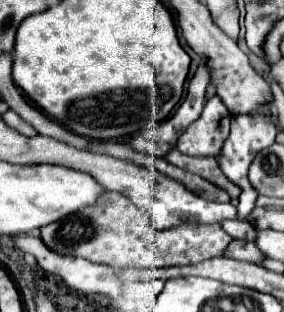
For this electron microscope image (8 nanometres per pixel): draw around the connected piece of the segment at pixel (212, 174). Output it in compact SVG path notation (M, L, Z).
M173 149L165 159L167 159L167 161L171 159L173 165L177 165L177 167L181 167L181 169L185 169L185 171L191 171L191 173L195 173L195 175L205 177L205 179L211 181L213 185L225 189L233 199L237 199L239 193L241 193L241 189L239 189L233 181L229 181L229 179L223 175L223 171L221 171L219 165L217 165L217 157L191 157L191 155L183 155L183 153L179 153L177 149Z

